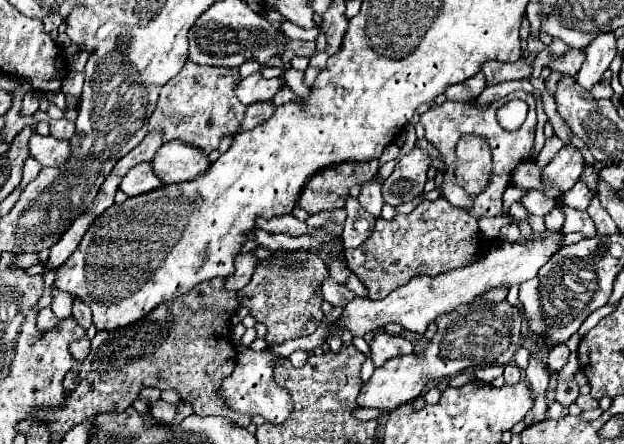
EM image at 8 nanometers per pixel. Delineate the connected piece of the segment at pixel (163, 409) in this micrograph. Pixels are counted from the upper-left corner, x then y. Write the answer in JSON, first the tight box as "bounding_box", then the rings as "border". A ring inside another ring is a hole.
{"bounding_box":[152,400,178,422],"border":[[[158,400],[154,406],[152,406],[152,416],[162,420],[162,422],[172,422],[174,416],[178,414],[178,408],[176,404],[168,404],[164,400]]]}

